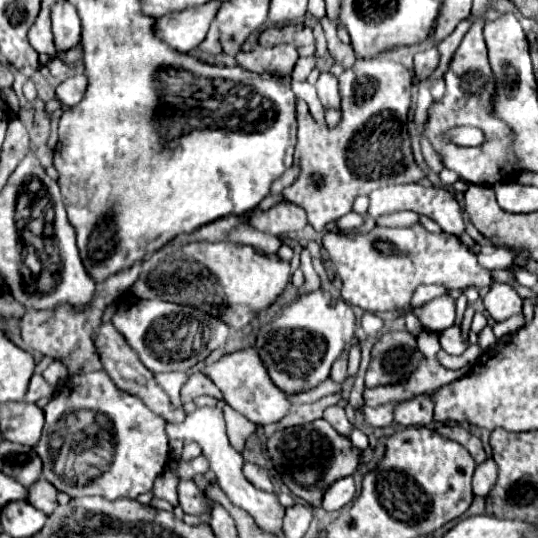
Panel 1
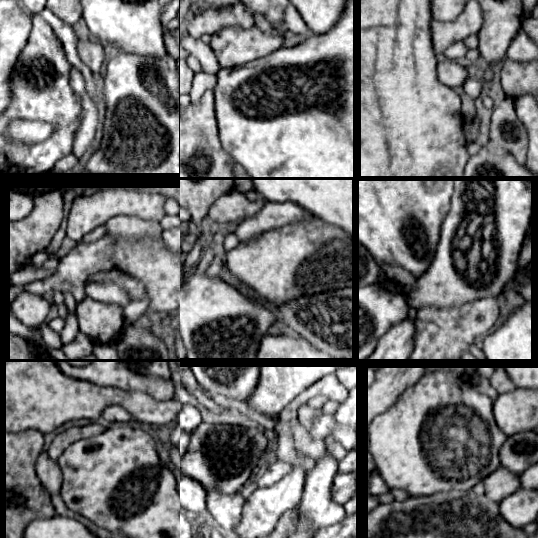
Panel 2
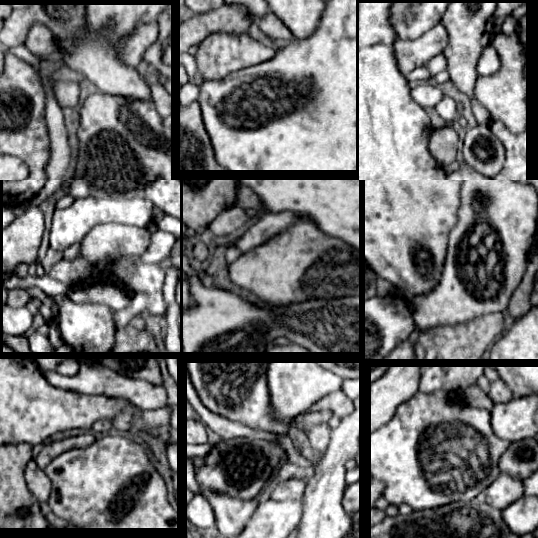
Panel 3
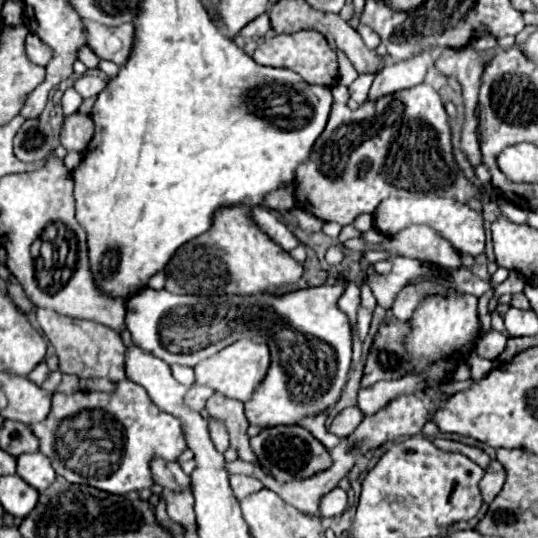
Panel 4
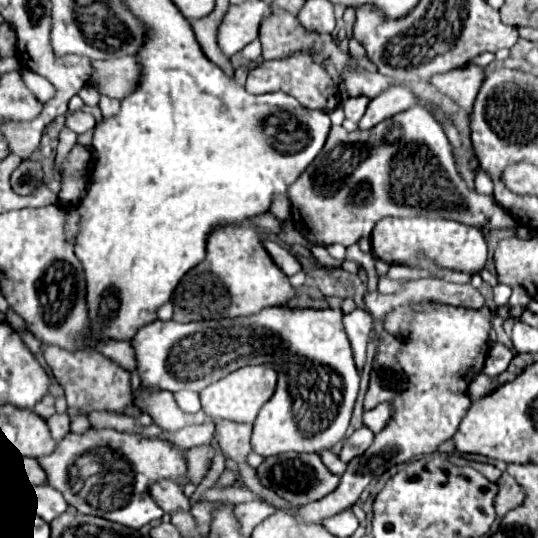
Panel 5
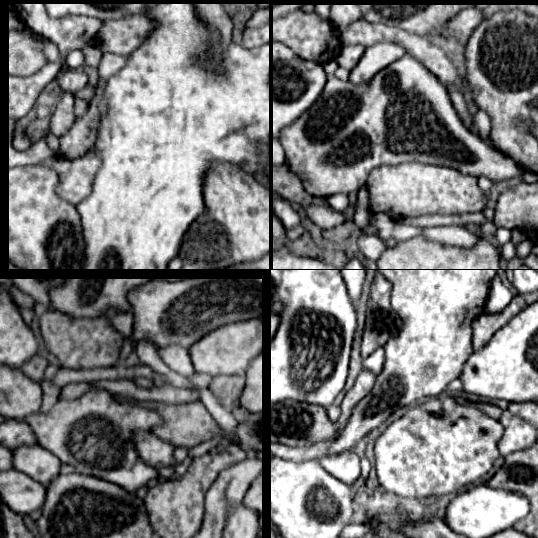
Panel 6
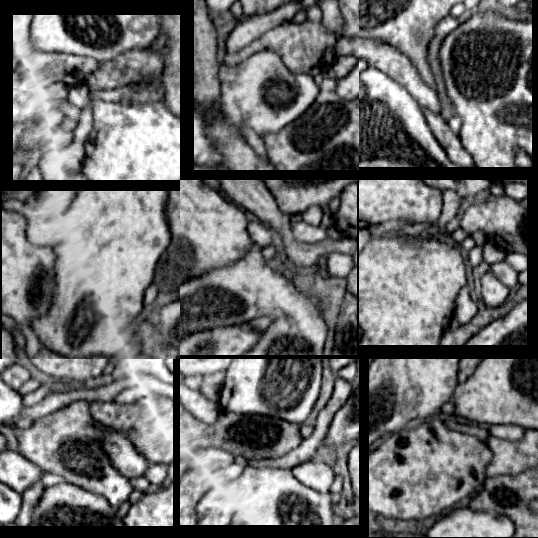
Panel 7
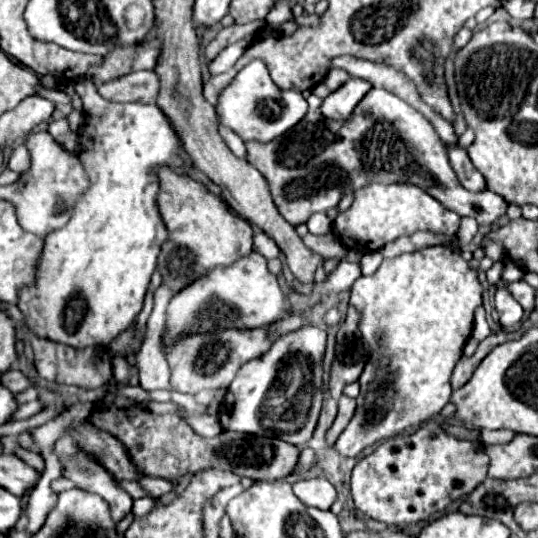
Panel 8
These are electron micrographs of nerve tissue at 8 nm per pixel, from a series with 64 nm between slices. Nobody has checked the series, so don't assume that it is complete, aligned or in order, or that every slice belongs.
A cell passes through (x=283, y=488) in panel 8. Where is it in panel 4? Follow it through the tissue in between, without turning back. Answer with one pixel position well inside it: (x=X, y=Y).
(x=286, y=534)

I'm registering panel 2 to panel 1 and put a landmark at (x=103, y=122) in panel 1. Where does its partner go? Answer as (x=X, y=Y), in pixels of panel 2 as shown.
(x=416, y=103)

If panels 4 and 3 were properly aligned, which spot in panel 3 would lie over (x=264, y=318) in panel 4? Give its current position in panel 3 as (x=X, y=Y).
(x=270, y=320)

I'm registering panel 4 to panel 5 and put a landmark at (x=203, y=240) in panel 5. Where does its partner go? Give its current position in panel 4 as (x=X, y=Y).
(x=202, y=212)

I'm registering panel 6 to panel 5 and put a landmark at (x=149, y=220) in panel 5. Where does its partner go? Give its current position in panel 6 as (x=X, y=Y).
(x=152, y=174)

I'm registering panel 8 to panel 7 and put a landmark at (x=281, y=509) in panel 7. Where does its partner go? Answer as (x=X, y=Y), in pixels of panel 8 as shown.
(x=284, y=527)

